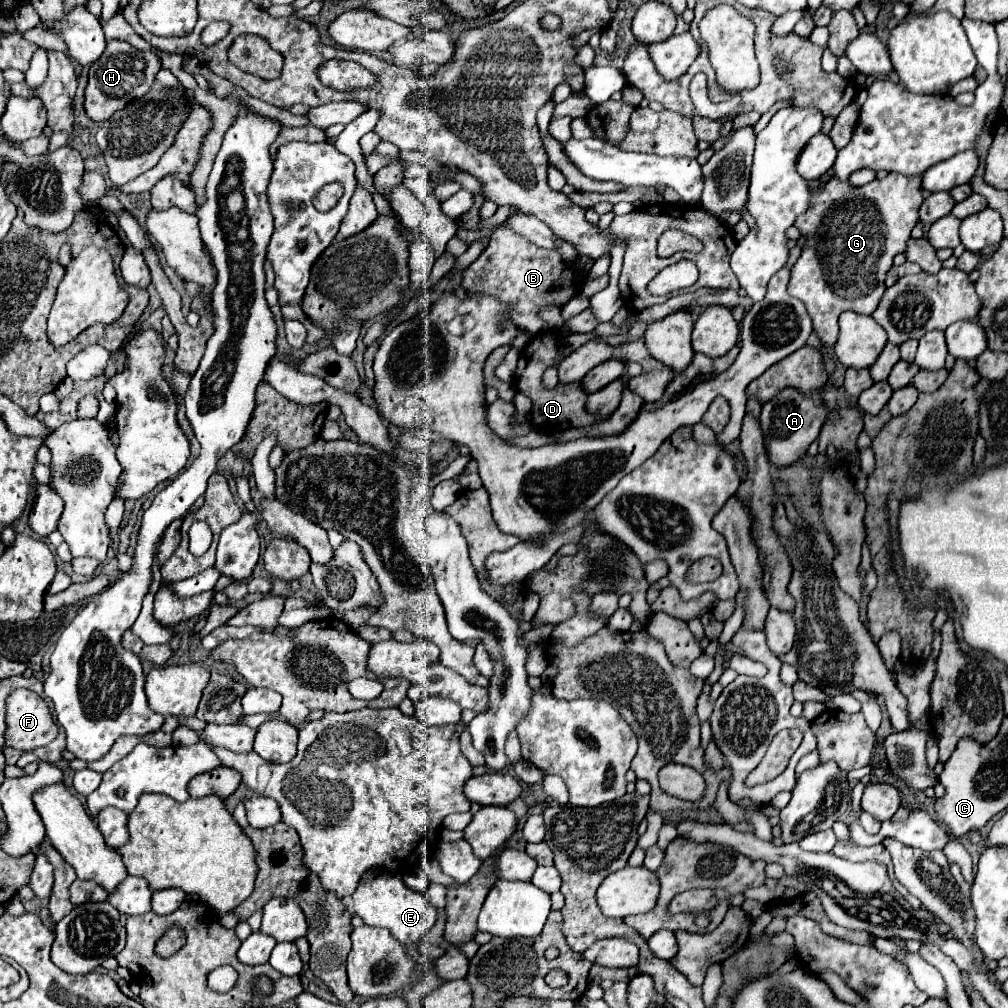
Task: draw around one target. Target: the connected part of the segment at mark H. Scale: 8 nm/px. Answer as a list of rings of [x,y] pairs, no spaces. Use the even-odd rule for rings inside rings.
[[[108,40],[104,54],[88,70],[88,86],[84,108],[94,122],[108,120],[116,110],[126,108],[132,100],[144,96],[150,90],[156,72],[160,70],[160,58],[152,52],[140,52],[128,42]]]

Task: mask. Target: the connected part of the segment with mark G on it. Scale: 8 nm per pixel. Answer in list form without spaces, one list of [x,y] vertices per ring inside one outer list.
[[[888,174],[884,180],[872,180],[860,188],[850,186],[848,182],[830,178],[820,190],[812,192],[812,206],[806,214],[798,216],[796,226],[802,234],[808,234],[808,242],[802,248],[798,262],[792,266],[792,278],[788,284],[790,296],[802,300],[808,308],[808,314],[824,346],[834,346],[838,338],[838,316],[846,310],[872,314],[886,290],[884,276],[892,266],[892,258],[906,250],[912,228],[918,222],[918,210],[922,204],[920,194],[920,176],[902,176]]]

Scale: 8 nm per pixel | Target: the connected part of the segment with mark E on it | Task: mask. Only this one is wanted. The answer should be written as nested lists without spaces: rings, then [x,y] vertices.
[[[380,874],[366,884],[358,884],[356,892],[352,894],[354,914],[358,914],[364,920],[364,924],[368,924],[368,926],[388,928],[390,934],[400,944],[420,942],[426,936],[426,932],[436,924],[436,908],[426,902],[424,894],[418,894],[418,892],[410,894],[410,892],[412,890],[408,886],[404,886],[400,876]]]

